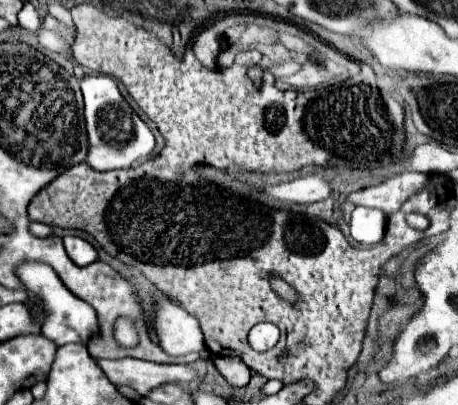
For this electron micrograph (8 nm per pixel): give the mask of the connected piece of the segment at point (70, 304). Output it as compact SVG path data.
M24 262L18 266L16 274L20 276L20 280L24 282L24 286L36 294L36 298L40 298L40 308L46 314L44 326L42 326L42 334L48 336L52 342L56 342L58 346L64 344L72 344L72 342L80 342L86 344L90 340L92 334L98 332L96 328L96 312L90 304L84 304L80 298L72 296L72 292L68 292L68 288L64 288L62 280L56 276L56 272L52 272L52 268L48 264L42 262Z

